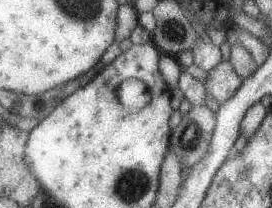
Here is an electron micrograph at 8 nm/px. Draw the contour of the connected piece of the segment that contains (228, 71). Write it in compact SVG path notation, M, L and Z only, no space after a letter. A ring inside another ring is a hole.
M220 61L207 72L202 84L205 92L218 104L224 104L236 94L236 90L242 86L242 81L229 61Z

